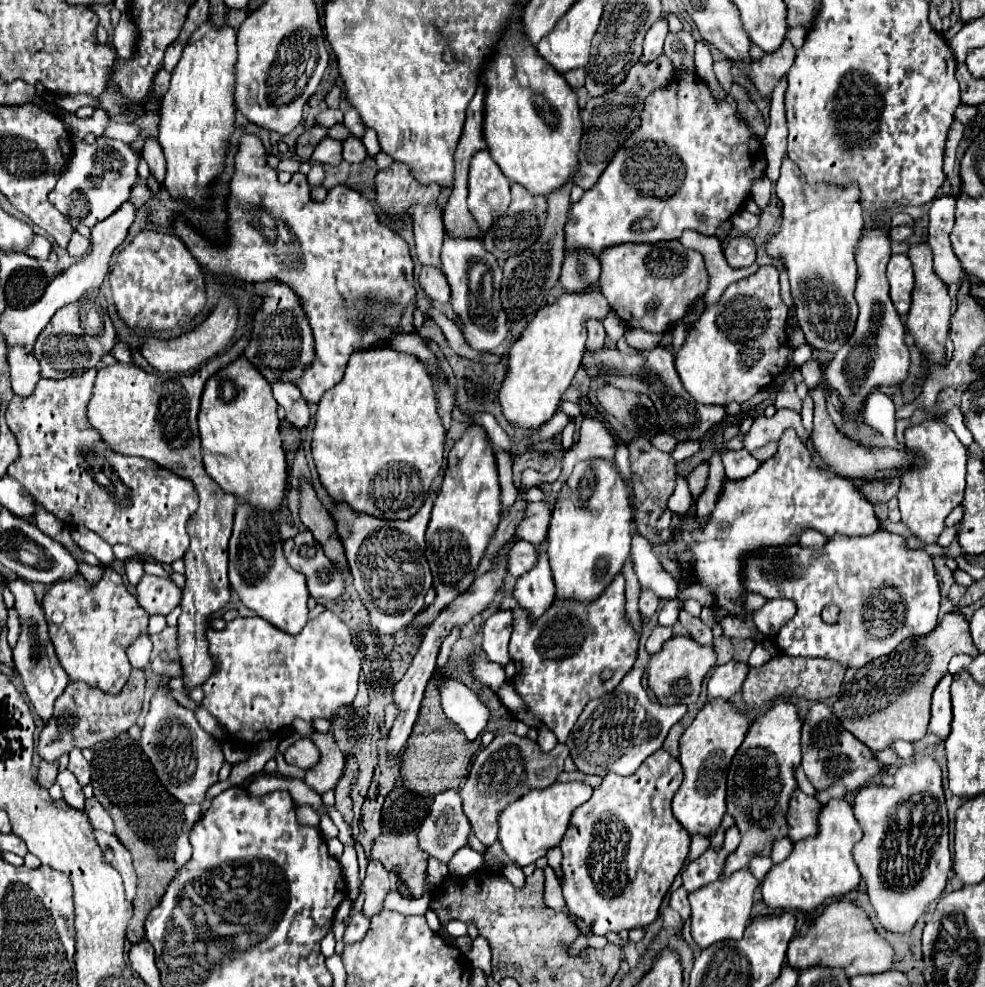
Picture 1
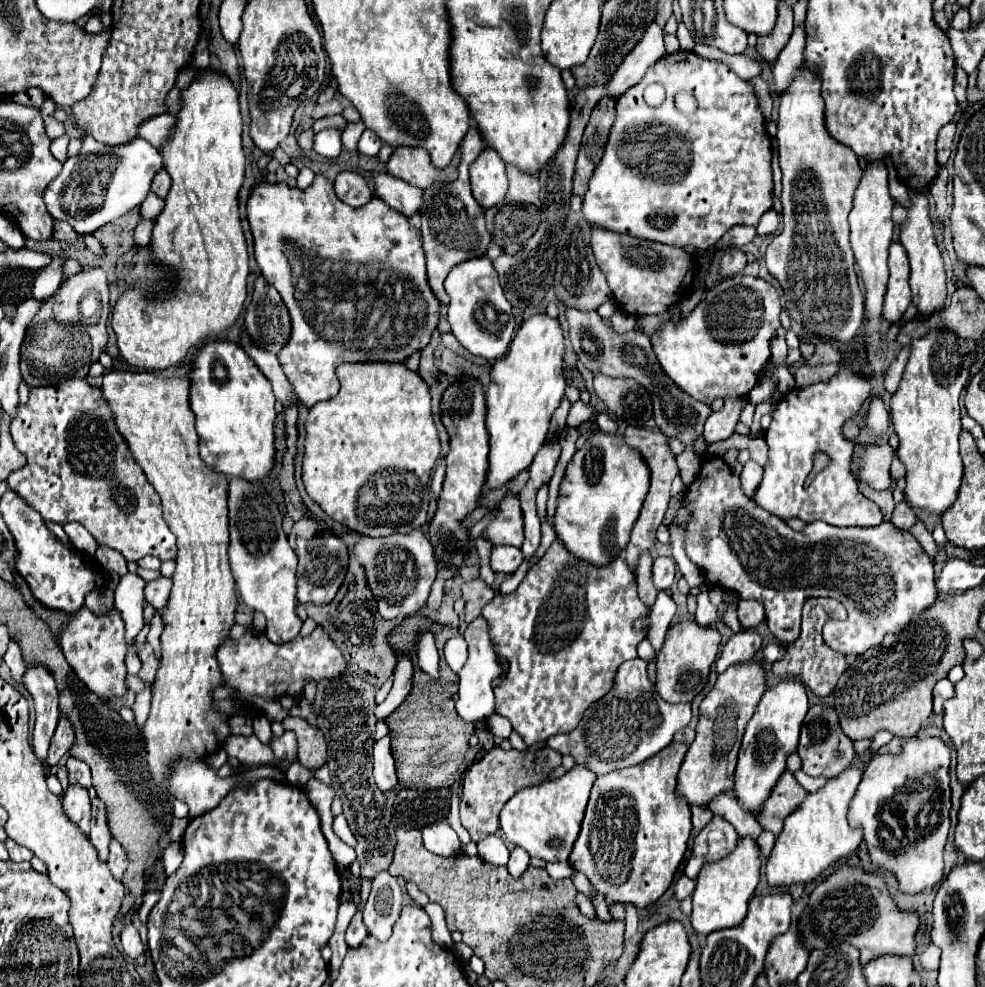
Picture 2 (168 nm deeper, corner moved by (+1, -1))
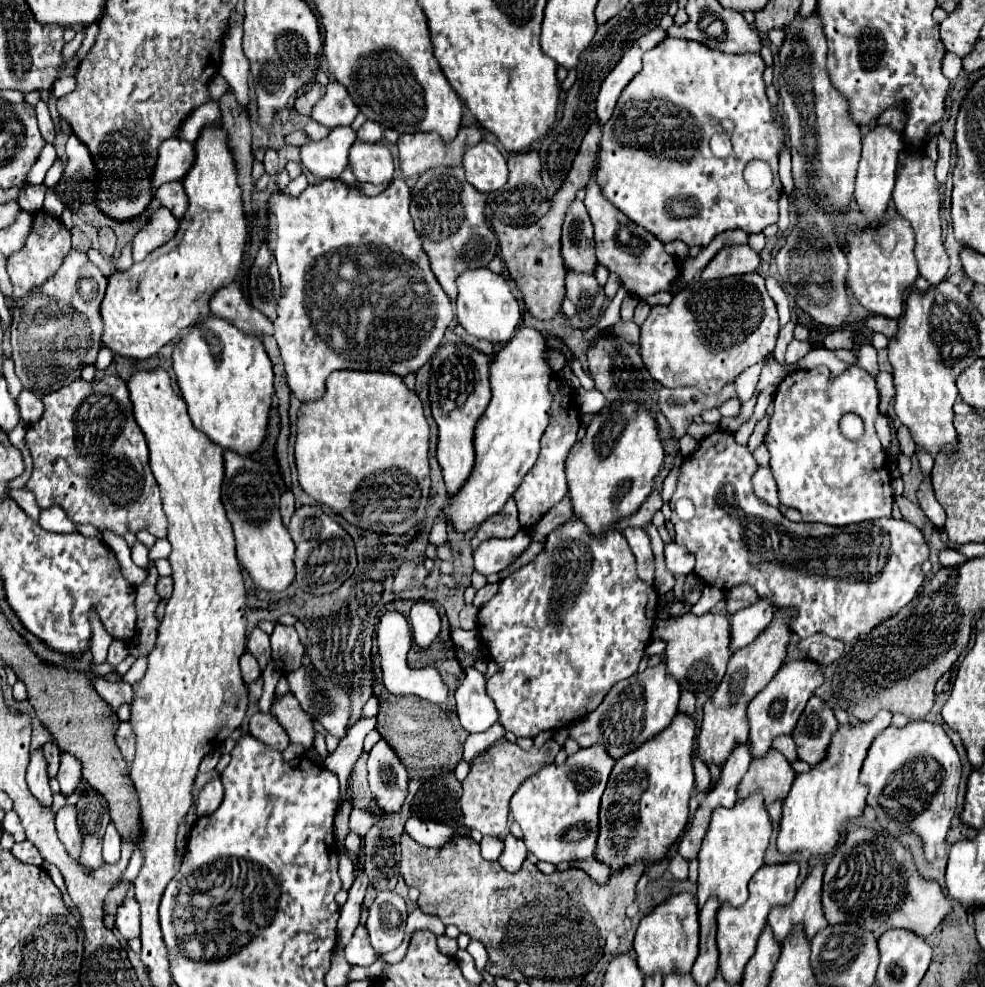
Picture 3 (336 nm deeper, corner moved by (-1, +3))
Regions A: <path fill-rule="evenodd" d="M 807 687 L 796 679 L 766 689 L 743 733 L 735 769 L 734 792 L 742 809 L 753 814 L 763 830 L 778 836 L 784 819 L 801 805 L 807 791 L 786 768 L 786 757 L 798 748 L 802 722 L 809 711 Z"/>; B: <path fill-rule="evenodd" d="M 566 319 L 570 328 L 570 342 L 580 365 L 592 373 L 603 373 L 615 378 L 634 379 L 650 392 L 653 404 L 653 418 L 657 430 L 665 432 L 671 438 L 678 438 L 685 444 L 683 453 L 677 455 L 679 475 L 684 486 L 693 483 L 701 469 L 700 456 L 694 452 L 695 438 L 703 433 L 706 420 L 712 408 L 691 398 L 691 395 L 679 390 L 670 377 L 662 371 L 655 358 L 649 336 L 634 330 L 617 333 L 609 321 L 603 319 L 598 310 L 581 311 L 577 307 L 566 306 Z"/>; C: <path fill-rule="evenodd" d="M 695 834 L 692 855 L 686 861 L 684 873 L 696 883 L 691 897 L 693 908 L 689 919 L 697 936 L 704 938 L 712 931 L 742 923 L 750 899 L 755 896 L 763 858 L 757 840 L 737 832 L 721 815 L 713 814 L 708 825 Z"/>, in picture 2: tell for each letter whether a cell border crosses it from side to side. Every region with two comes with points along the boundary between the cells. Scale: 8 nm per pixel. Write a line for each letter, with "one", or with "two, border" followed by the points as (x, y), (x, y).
A: two, border (786, 769), (770, 788), (760, 808), (753, 814)
B: one
C: two, border (741, 834), (730, 852), (716, 860), (707, 861), (695, 879)

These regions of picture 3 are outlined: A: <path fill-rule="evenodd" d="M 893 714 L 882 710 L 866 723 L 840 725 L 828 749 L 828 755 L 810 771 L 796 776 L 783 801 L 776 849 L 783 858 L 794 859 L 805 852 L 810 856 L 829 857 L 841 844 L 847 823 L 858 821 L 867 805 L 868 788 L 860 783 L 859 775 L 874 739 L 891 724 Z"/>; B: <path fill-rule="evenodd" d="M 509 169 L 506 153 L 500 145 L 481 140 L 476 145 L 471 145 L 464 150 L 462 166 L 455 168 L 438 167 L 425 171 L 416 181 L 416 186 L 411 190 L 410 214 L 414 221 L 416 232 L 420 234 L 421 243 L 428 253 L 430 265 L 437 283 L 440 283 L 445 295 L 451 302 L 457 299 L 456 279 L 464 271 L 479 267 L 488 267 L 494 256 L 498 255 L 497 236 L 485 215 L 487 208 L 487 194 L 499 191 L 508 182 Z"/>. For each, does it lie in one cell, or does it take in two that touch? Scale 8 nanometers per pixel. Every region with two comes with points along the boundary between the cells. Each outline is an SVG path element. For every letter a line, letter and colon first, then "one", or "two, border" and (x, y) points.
A: one
B: two, border (461, 166), (465, 178), (478, 190), (486, 194)

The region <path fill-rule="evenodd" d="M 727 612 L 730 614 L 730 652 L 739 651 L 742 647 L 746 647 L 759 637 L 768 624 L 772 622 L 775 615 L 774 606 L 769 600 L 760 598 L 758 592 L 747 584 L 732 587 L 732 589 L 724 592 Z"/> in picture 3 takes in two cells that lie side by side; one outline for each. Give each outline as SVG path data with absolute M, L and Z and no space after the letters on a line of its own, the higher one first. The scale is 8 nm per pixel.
M741 584L724 592L724 599L726 601L727 612L732 616L734 613L741 611L741 609L756 604L760 597L754 588L747 584Z
M760 598L751 607L734 613L730 621L730 652L739 651L759 637L774 618L774 606L769 600Z

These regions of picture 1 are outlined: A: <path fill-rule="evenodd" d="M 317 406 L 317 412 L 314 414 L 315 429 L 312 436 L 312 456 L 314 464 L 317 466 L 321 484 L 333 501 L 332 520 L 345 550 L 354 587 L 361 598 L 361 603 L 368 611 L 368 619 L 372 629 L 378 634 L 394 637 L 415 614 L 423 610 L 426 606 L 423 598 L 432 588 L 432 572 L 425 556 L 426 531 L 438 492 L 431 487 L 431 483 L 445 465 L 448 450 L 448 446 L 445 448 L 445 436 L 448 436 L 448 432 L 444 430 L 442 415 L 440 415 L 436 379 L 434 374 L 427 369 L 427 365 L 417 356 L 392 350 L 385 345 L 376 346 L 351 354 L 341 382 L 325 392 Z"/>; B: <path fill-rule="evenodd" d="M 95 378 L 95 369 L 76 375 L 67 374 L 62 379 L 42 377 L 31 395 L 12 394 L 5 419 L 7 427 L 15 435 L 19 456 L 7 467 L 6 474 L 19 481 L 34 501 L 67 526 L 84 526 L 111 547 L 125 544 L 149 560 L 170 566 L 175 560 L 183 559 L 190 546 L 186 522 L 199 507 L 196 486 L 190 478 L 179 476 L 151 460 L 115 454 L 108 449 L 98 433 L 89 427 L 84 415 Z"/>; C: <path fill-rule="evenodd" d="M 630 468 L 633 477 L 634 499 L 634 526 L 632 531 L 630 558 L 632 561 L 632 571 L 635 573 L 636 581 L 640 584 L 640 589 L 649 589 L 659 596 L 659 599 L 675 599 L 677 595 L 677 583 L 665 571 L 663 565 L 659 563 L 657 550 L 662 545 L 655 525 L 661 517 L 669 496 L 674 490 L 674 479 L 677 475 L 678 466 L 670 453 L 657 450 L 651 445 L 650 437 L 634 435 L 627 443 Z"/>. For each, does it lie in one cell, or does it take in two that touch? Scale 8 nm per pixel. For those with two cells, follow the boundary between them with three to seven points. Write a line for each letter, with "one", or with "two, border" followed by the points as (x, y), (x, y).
A: two, border (430, 486), (422, 504), (406, 519), (384, 519), (358, 512), (344, 500), (333, 501)
B: one
C: two, border (636, 528), (646, 538), (655, 549)

